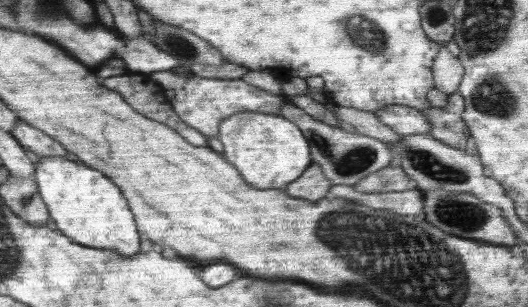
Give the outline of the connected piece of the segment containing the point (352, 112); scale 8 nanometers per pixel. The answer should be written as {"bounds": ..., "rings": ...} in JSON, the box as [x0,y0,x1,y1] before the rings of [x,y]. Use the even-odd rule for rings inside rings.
{"bounds":[335,105,403,146],"rings":[[[339,105],[337,108],[338,111],[335,113],[337,118],[354,126],[358,134],[374,137],[394,146],[397,146],[399,139],[403,138],[403,135],[399,135],[380,122],[380,119],[372,112]]]}

